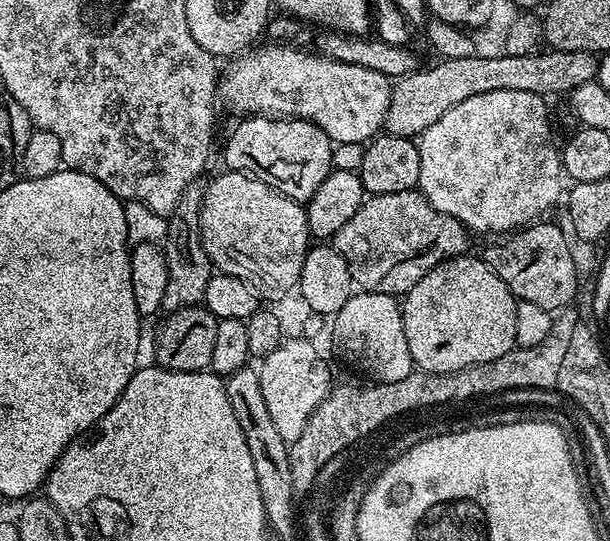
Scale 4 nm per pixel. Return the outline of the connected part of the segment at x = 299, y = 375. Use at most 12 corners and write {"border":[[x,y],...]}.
{"border":[[282,340],[258,370],[288,443],[333,385],[312,340]]}

